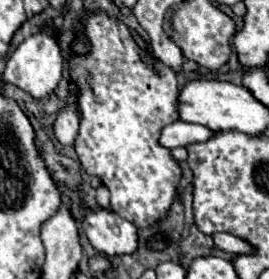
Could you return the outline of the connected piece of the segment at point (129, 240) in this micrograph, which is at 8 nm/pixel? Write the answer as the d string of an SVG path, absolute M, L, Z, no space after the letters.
M109 208L87 212L81 226L97 252L113 256L131 254L137 248L137 228Z

